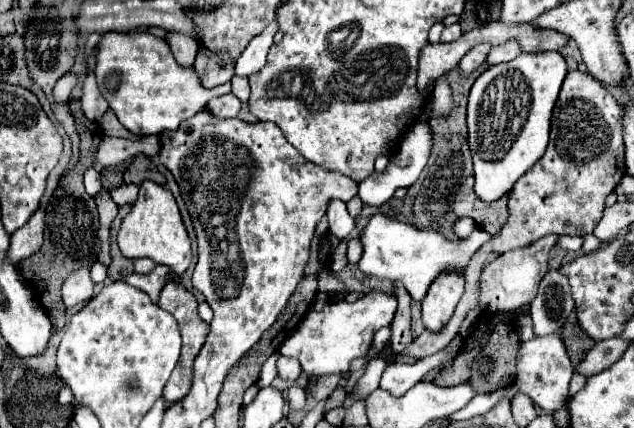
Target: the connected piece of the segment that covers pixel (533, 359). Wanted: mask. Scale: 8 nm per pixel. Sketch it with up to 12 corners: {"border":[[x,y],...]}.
{"border":[[557,333],[521,343],[519,391],[543,411],[569,397],[573,365]]}

